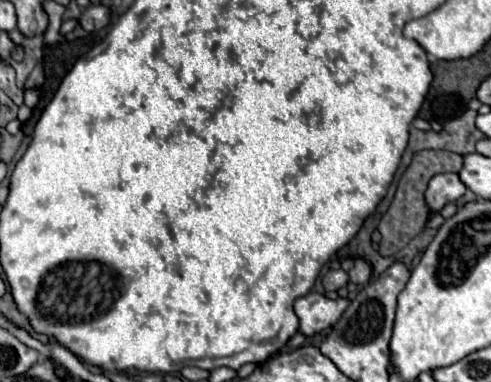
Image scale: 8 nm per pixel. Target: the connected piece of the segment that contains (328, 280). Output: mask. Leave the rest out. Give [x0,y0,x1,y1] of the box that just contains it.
[322,269,348,291]

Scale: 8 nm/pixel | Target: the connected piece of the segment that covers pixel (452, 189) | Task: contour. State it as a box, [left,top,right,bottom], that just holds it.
[424,173,466,215]

